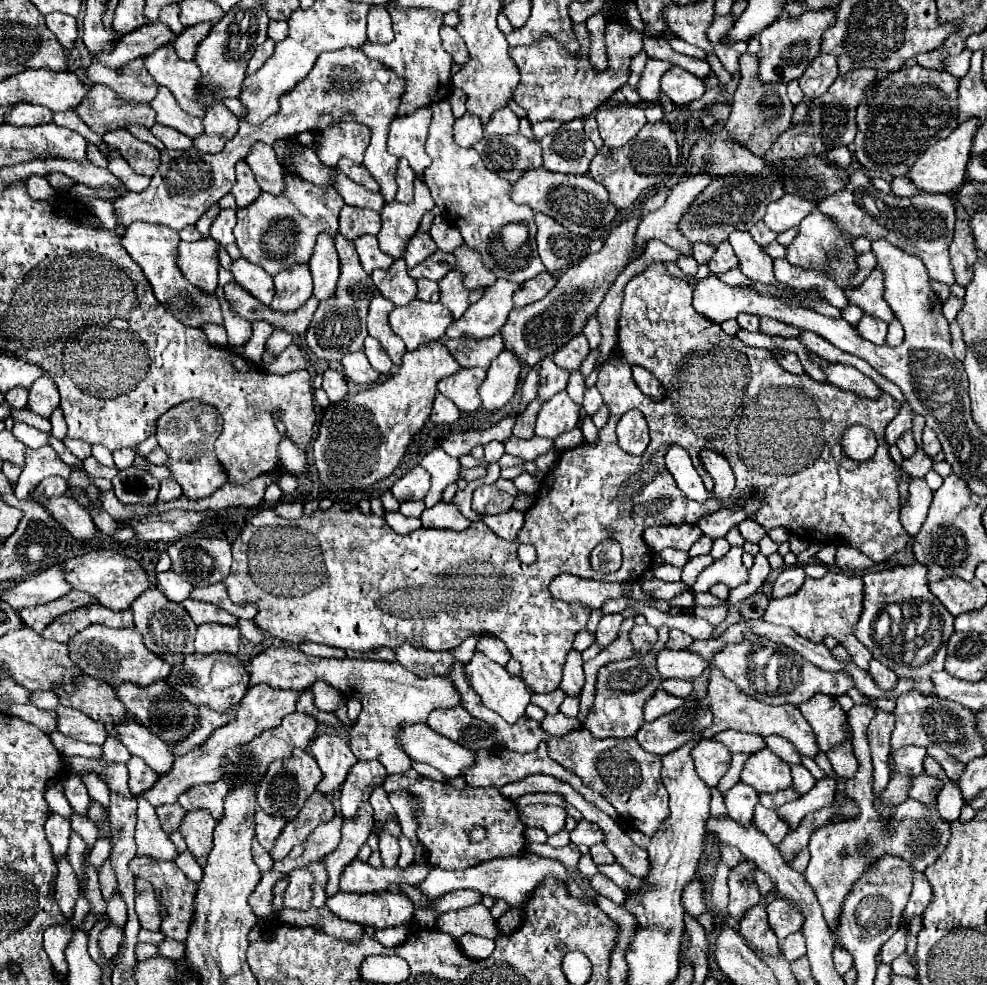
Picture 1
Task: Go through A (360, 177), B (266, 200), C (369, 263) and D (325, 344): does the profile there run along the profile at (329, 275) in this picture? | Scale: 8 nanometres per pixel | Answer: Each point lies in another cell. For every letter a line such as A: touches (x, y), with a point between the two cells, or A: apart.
A: apart
B: touches (315, 244)
C: apart
D: touches (338, 262)

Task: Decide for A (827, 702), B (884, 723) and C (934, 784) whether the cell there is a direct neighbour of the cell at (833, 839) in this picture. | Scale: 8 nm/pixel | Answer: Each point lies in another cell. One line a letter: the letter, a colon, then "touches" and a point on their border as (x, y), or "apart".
A: touches (848, 726)
B: touches (871, 753)
C: touches (921, 803)

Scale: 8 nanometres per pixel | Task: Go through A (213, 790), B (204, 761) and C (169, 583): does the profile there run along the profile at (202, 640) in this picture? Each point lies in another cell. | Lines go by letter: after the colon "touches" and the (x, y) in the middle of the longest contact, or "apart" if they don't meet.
A: apart
B: apart
C: apart

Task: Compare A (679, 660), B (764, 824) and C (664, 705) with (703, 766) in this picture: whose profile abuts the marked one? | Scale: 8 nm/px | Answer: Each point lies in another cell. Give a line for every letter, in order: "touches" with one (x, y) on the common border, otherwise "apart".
A: apart
B: apart
C: apart

